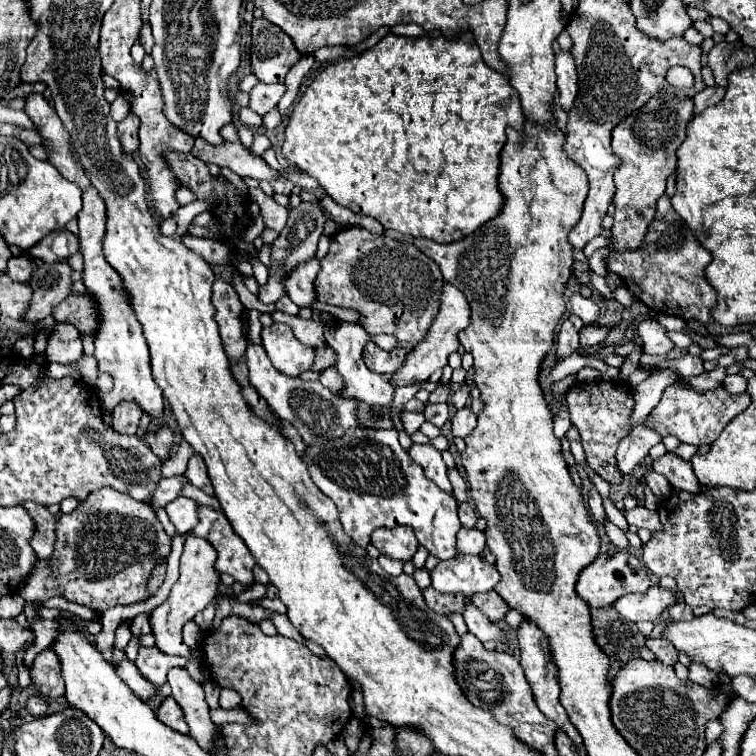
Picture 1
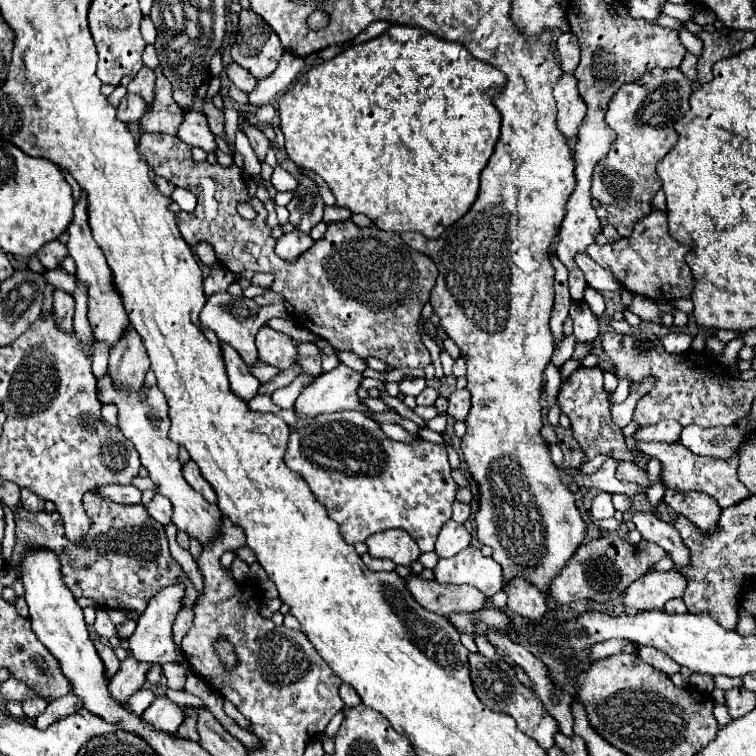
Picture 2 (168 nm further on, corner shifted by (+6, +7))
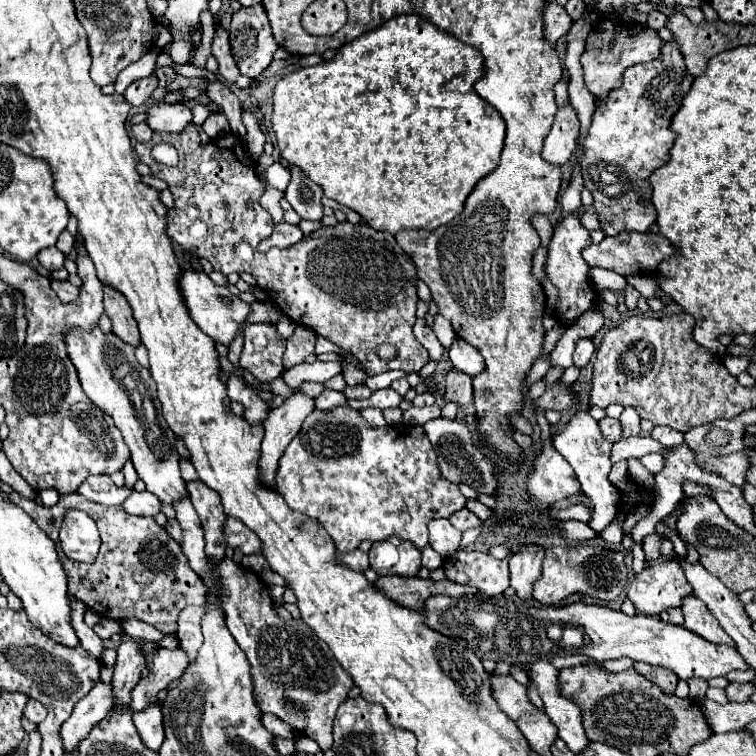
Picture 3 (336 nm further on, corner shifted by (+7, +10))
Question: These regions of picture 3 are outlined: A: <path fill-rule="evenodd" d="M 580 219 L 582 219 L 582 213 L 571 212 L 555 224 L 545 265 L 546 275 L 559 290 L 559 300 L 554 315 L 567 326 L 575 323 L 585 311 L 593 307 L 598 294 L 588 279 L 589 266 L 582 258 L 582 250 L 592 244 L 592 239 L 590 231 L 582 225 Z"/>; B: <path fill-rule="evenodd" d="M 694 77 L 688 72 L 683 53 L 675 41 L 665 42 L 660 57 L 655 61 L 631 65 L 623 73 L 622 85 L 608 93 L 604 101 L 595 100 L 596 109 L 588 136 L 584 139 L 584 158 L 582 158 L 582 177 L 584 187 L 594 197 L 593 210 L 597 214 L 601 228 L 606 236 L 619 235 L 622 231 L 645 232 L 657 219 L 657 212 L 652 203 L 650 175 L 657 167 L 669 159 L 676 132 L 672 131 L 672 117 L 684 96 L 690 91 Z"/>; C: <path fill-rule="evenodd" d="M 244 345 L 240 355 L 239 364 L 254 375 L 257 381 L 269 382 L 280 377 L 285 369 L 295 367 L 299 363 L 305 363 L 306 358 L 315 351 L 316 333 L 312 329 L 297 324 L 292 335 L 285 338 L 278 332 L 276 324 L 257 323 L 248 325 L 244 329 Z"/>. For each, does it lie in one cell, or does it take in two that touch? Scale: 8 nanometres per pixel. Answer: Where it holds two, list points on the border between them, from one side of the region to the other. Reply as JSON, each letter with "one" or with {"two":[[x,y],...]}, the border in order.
{"A":"one","B":"one","C":{"two":[[286,338],[282,355],[282,365],[285,368]]}}

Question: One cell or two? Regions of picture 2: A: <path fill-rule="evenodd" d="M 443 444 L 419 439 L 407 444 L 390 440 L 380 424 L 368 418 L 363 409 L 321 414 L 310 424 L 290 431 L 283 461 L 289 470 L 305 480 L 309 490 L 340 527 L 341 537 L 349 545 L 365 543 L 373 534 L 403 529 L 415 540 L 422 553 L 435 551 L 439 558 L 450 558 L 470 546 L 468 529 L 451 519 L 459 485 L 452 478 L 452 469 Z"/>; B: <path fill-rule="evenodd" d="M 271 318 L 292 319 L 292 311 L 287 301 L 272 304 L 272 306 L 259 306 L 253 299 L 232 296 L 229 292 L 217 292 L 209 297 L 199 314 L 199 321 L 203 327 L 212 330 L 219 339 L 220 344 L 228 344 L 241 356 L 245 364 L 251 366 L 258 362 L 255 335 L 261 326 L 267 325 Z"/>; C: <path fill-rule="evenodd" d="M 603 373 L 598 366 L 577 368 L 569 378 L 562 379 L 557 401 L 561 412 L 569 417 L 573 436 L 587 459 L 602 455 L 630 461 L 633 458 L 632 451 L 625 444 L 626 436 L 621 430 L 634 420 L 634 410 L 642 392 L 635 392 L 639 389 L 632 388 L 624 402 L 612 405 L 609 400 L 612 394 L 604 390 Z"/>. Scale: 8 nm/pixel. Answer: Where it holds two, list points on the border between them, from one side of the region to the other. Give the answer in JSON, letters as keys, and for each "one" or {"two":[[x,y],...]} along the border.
{"A":{"two":[[450,519],[438,531],[434,550]]},"B":"one","C":{"two":[[611,404],[609,408],[610,417],[621,428]]}}

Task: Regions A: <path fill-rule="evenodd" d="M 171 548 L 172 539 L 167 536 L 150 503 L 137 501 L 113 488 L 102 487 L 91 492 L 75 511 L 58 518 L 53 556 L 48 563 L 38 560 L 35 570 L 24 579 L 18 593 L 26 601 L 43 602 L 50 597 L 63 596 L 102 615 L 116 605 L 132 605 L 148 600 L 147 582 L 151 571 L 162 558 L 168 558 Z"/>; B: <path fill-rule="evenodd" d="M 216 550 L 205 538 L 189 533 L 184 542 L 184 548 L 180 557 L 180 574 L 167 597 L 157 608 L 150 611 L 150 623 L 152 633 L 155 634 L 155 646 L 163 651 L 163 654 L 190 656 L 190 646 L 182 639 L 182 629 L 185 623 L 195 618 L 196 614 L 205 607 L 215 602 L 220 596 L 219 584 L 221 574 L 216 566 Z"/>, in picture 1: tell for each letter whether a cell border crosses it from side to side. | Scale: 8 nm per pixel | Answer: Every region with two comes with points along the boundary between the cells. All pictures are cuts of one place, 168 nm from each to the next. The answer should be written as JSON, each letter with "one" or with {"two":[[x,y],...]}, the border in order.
{"A":"one","B":"one"}

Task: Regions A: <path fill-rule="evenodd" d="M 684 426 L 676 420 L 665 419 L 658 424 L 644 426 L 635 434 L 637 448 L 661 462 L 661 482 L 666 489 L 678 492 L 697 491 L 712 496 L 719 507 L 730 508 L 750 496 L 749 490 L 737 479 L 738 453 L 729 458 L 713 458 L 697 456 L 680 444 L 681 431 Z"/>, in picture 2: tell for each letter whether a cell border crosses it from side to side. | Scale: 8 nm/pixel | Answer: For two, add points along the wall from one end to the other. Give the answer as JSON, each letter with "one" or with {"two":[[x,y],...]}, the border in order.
{"A":{"two":[[637,441],[658,441],[679,442]]}}

